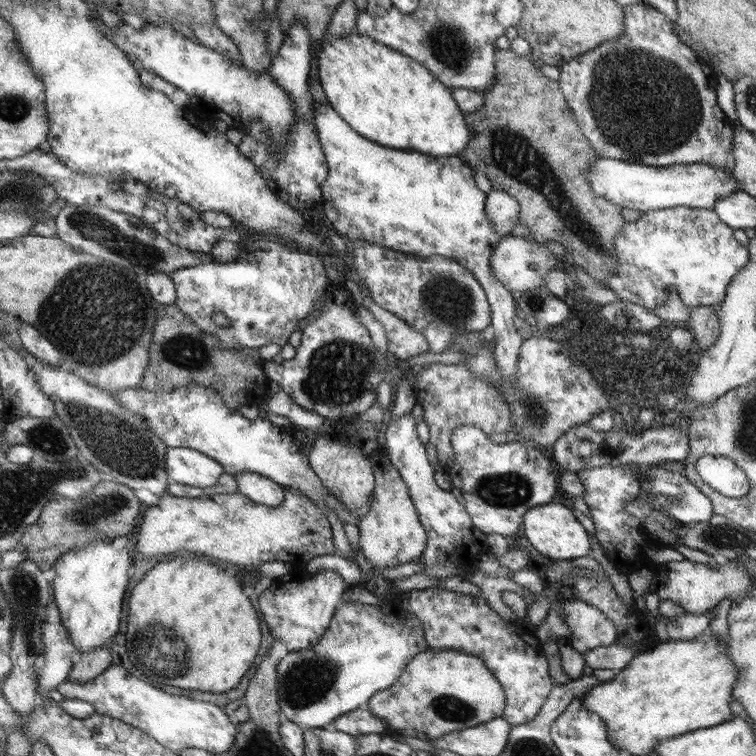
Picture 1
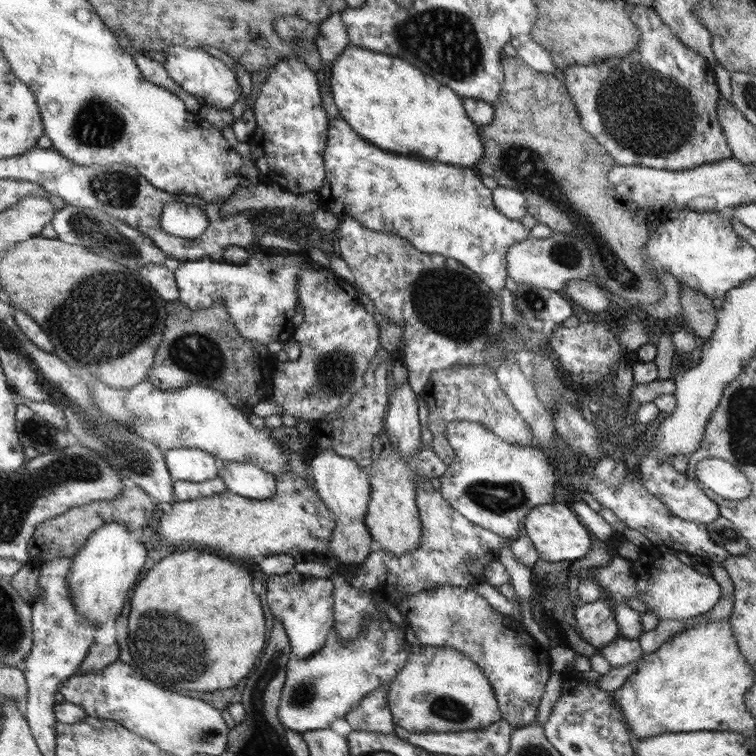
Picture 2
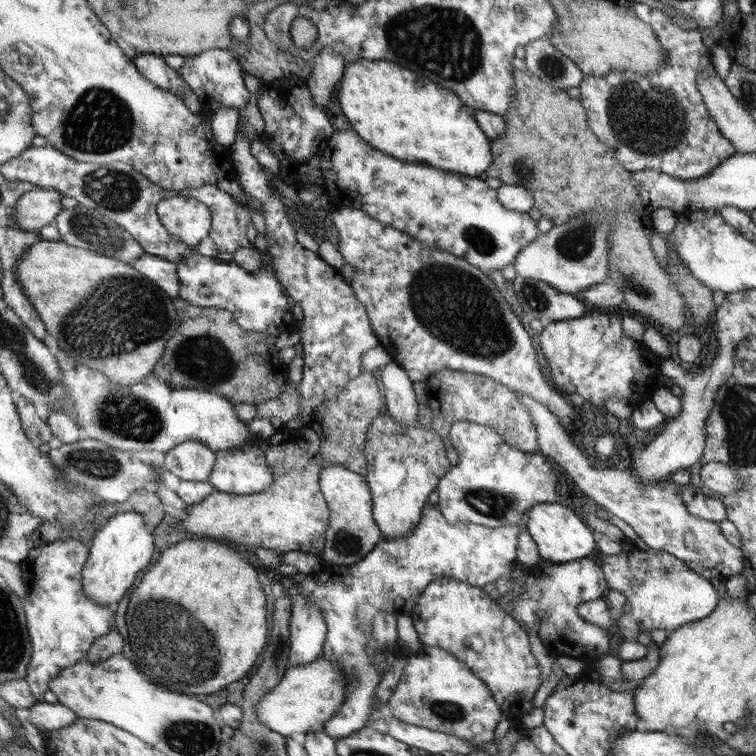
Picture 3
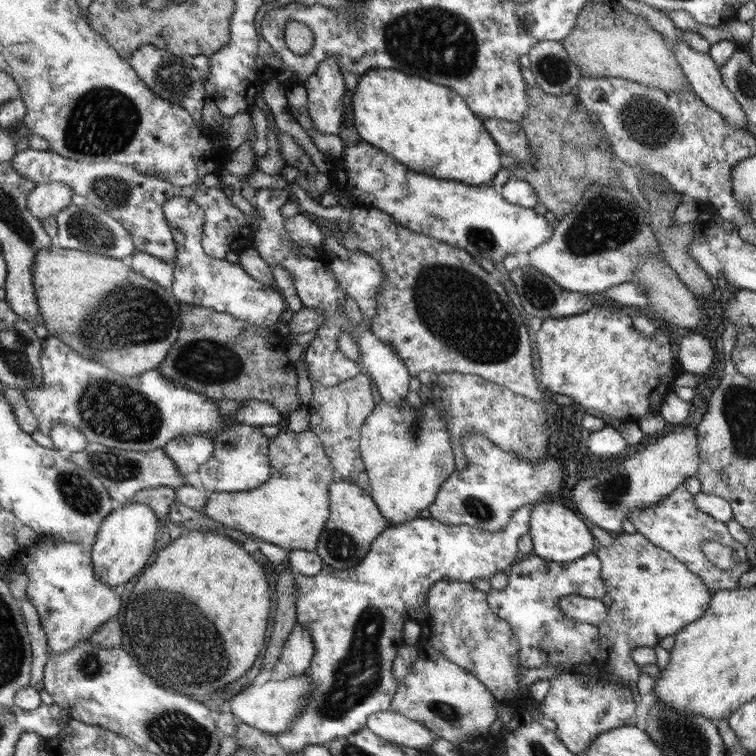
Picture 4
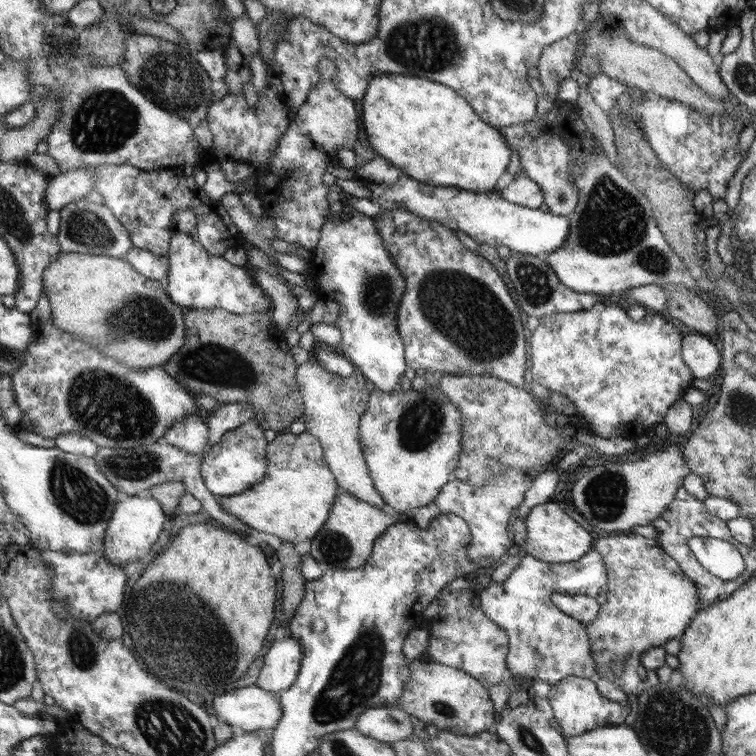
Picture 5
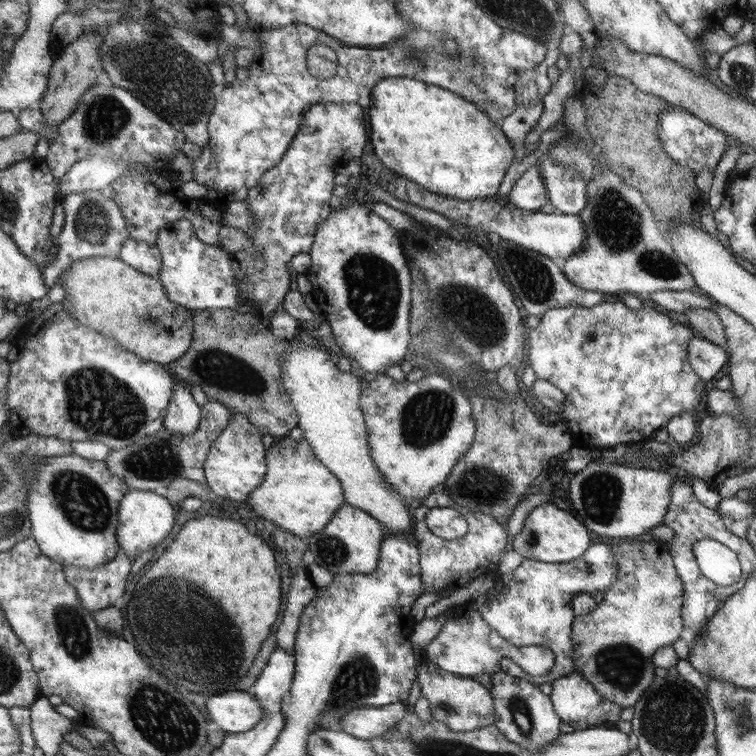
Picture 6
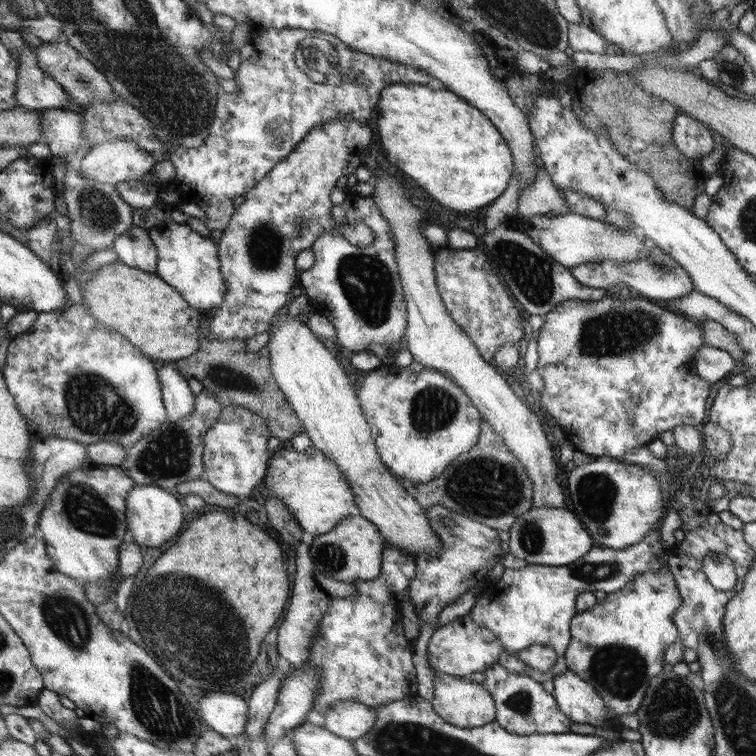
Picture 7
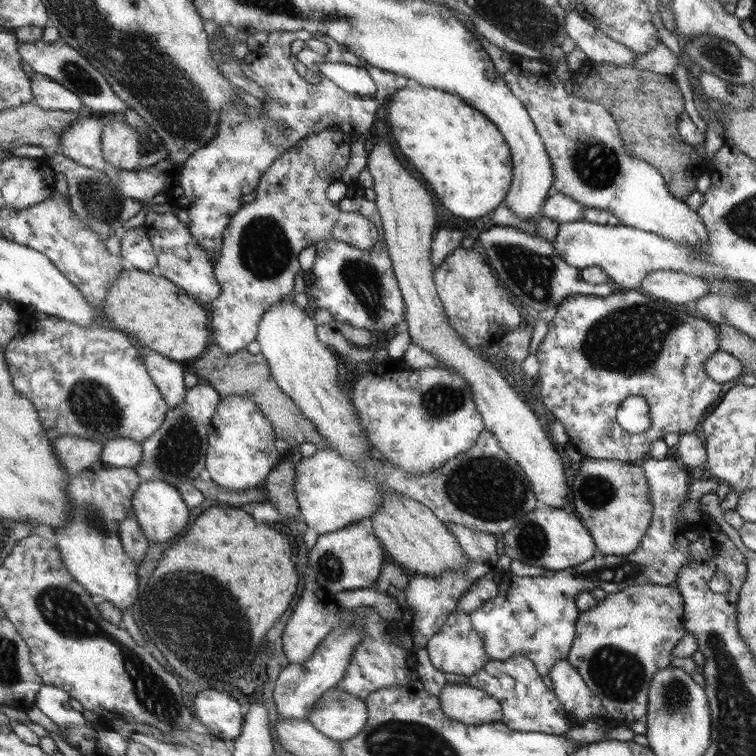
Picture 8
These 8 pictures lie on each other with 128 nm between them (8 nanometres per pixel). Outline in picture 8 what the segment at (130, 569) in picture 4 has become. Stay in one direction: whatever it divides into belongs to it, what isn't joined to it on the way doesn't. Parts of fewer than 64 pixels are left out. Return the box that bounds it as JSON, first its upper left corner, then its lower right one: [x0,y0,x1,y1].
[131,480,190,542]

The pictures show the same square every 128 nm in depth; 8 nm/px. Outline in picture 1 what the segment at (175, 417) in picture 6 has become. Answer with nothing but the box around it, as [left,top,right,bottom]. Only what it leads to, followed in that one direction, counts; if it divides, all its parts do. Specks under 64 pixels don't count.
[166,447,225,489]

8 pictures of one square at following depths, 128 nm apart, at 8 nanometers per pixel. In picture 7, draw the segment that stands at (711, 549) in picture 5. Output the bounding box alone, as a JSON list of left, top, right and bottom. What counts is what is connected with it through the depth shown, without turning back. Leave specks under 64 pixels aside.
[702,552,737,590]

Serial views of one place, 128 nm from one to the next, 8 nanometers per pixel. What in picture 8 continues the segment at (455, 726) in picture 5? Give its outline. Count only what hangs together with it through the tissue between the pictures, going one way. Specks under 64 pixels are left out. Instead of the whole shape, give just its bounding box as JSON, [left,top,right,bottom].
[439,683,503,725]

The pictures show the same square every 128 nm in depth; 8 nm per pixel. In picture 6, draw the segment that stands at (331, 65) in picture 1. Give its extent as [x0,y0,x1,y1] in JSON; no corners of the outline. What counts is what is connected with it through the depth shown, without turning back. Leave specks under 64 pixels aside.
[368,77,514,200]

